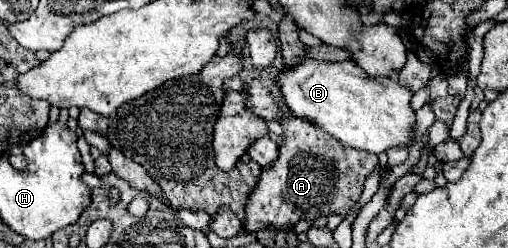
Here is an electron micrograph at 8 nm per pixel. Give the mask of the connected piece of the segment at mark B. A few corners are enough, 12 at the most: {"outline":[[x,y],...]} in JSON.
{"outline":[[356,62],[278,72],[288,108],[344,146],[414,140],[412,90]]}

